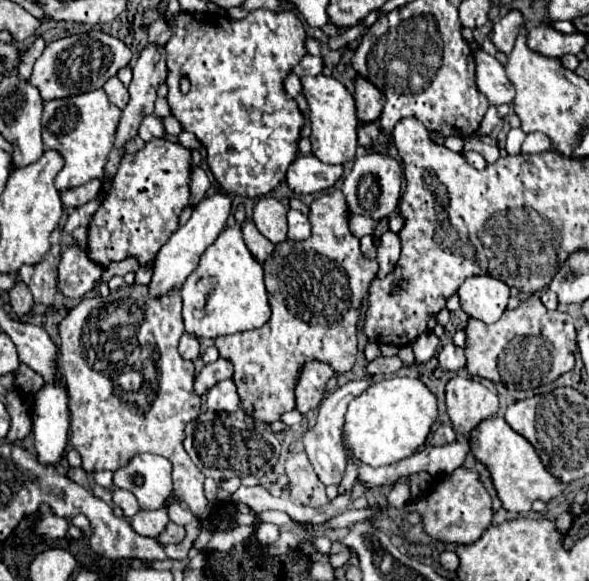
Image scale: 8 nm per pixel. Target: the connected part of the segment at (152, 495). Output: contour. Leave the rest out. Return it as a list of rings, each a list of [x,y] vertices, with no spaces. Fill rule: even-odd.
[[[153,453],[135,455],[125,467],[113,473],[113,485],[131,491],[137,497],[141,509],[161,509],[171,495],[171,463],[165,457]]]

